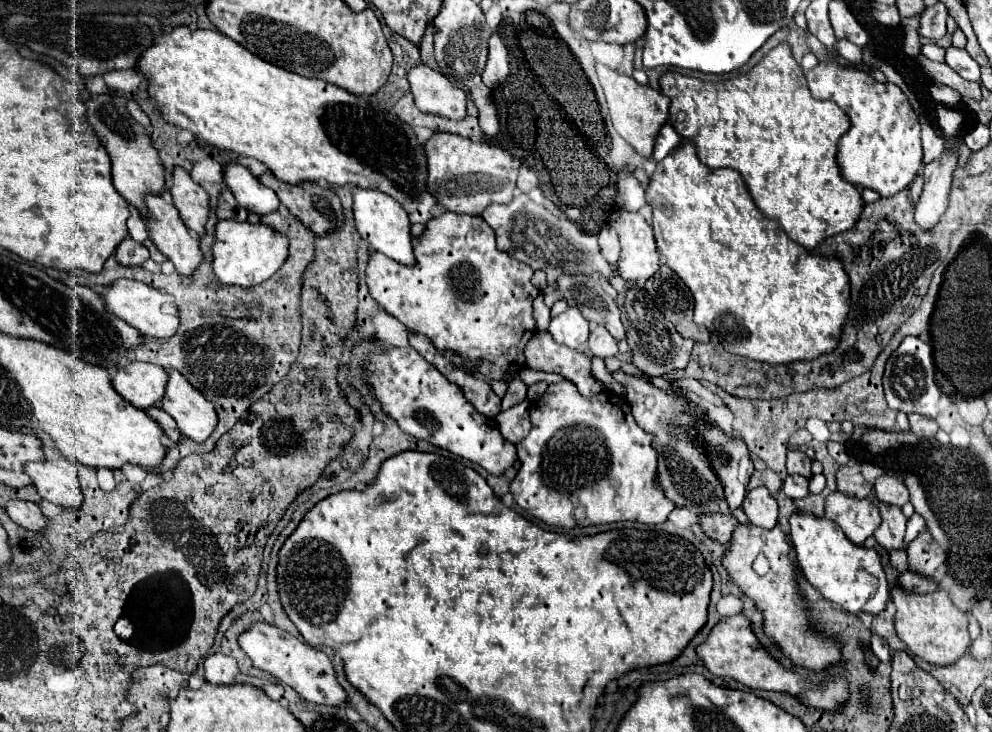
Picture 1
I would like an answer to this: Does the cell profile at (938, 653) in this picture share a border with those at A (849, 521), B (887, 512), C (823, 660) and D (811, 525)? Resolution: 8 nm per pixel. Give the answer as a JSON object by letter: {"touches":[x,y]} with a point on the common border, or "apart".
{"A":"apart","B":{"touches":[896,549]},"C":"apart","D":{"touches":[890,583]}}

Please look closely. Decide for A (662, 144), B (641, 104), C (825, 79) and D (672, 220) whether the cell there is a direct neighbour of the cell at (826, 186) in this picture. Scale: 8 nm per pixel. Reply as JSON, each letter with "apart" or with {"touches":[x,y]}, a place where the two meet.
{"A":{"touches":[675,129]},"B":{"touches":[668,103]},"C":{"touches":[842,136]},"D":{"touches":[749,194]}}

